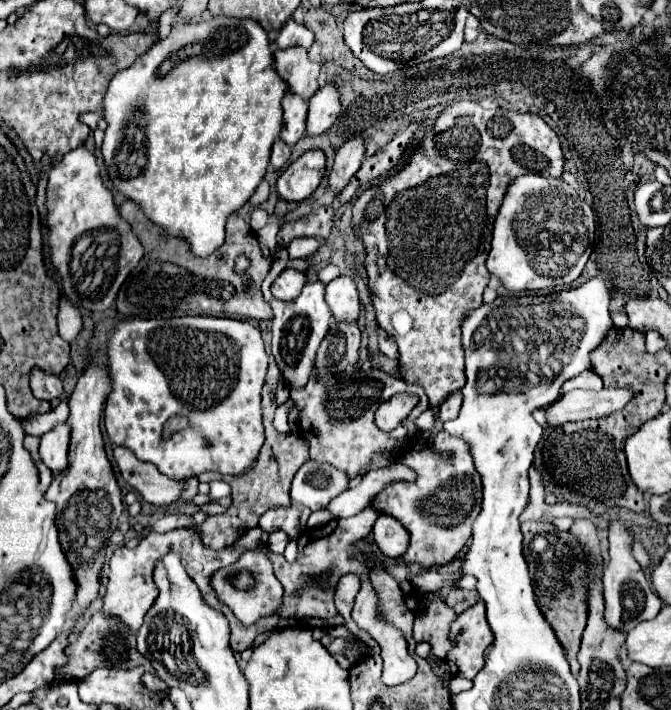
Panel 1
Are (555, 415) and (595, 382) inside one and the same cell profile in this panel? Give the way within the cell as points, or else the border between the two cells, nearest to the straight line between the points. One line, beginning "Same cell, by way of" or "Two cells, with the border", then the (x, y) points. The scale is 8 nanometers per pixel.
Two cells, with the border (562, 392), (568, 393), (572, 390), (577, 389), (587, 391), (600, 391), (603, 390), (603, 388)

